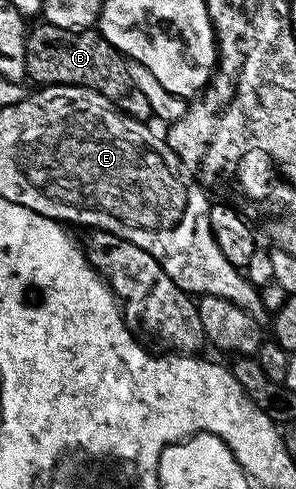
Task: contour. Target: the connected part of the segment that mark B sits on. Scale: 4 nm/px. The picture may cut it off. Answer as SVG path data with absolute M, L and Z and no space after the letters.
M39 23L29 30L26 39L26 77L39 86L79 85L100 91L123 113L145 122L151 116L148 101L128 73L127 58L94 29L65 29Z

